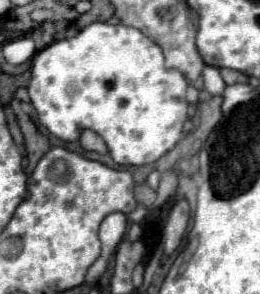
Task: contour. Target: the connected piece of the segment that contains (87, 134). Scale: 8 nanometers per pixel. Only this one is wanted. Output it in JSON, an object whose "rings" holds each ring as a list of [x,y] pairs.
{"rings":[[[85,130],[85,132],[81,134],[79,144],[81,144],[85,150],[95,150],[95,152],[101,152],[101,154],[107,152],[107,146],[105,146],[103,138],[101,138],[99,134],[95,134],[93,130]]]}

